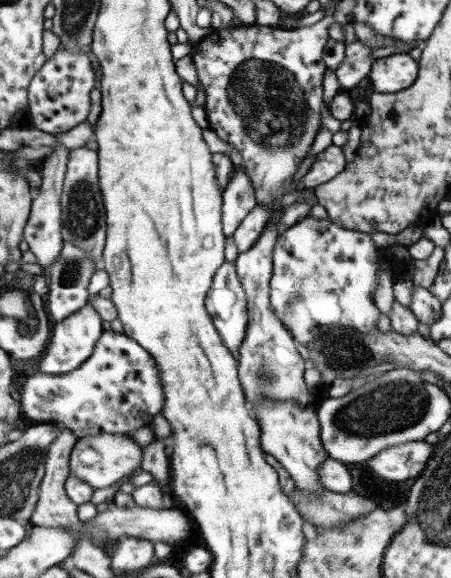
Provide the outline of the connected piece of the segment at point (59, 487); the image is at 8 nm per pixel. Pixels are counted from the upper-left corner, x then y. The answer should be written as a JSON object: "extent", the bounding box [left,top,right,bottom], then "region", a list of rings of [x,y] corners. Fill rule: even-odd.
{"extent":[30,425,83,531],"region":[[[65,425],[60,426],[63,432],[52,444],[47,458],[45,478],[39,491],[38,509],[35,509],[36,512],[33,513],[30,521],[40,527],[63,527],[69,531],[83,531],[83,523],[78,519],[78,505],[72,501],[65,488],[66,480],[71,475],[71,455],[79,437]]]}

